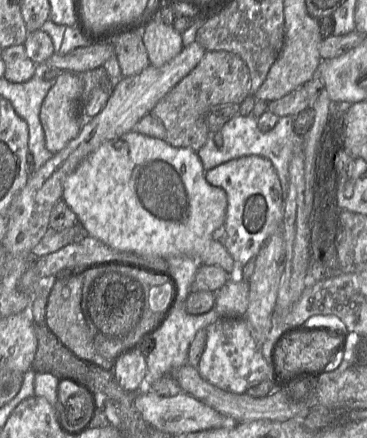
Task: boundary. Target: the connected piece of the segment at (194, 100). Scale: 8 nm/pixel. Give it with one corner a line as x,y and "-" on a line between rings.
206,51
198,65
175,85
151,110
165,128
164,141
177,148
198,152
208,139
207,111
221,104
241,104
250,95
250,74
245,62
226,51

